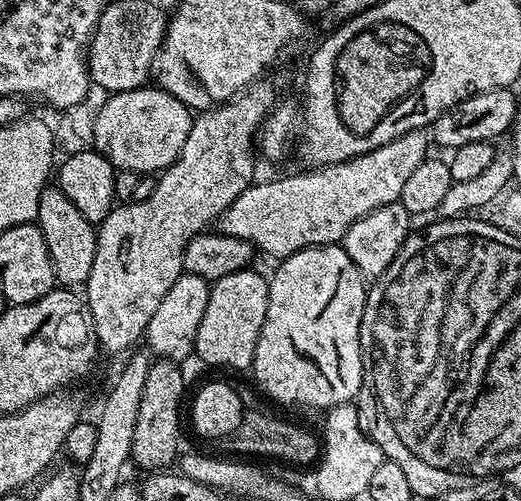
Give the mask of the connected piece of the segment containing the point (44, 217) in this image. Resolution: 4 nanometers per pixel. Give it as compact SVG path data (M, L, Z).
M57 186L43 189L37 223L43 231L56 281L63 286L86 285L89 270L93 270L93 254L97 254L96 225L90 224L85 214L81 214L81 210L77 210L77 206L73 206L73 202L69 202L69 198Z

